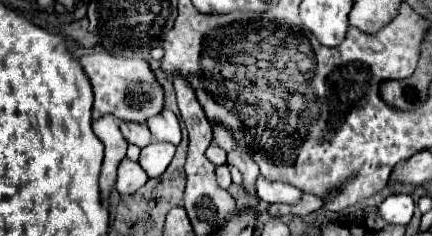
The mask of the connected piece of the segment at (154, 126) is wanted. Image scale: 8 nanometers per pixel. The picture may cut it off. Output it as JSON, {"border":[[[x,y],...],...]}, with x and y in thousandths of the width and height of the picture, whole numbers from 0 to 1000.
{"border":[[[377,462],[377,479],[345,504],[345,547],[359,597],[387,597],[400,614],[414,614],[419,597],[419,538],[400,470]]]}

